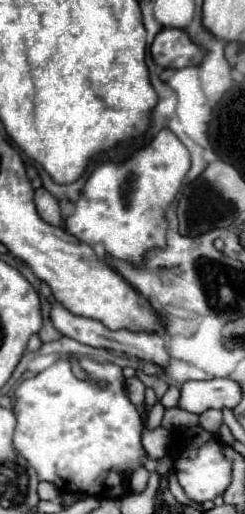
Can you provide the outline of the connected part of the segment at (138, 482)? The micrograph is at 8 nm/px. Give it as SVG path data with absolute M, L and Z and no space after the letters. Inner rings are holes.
M140 466L138 470L134 470L134 474L130 476L130 488L134 492L142 492L146 488L146 482L148 482L148 470L144 466Z

